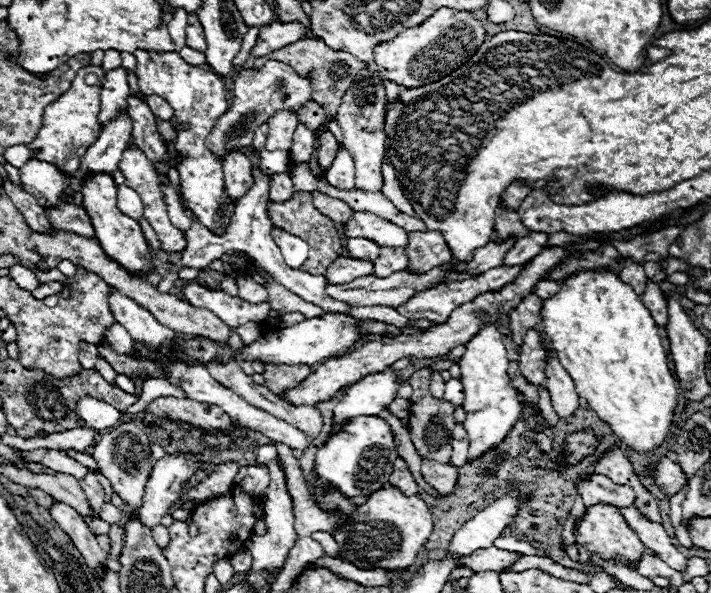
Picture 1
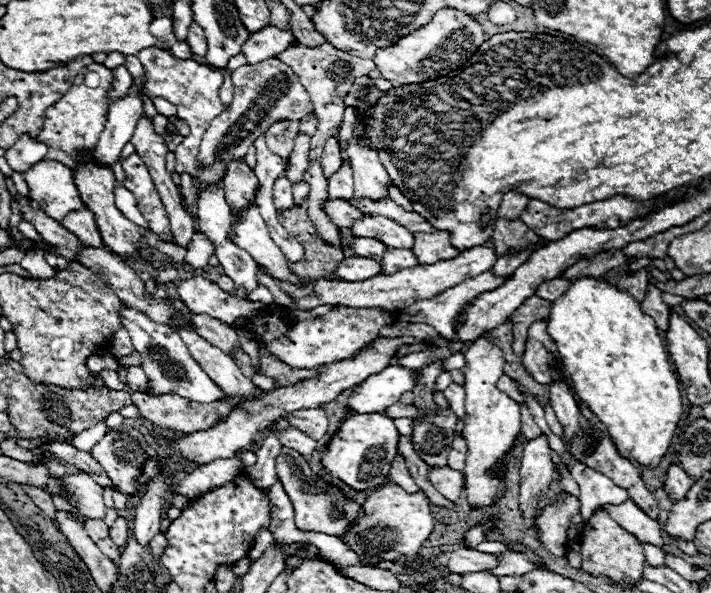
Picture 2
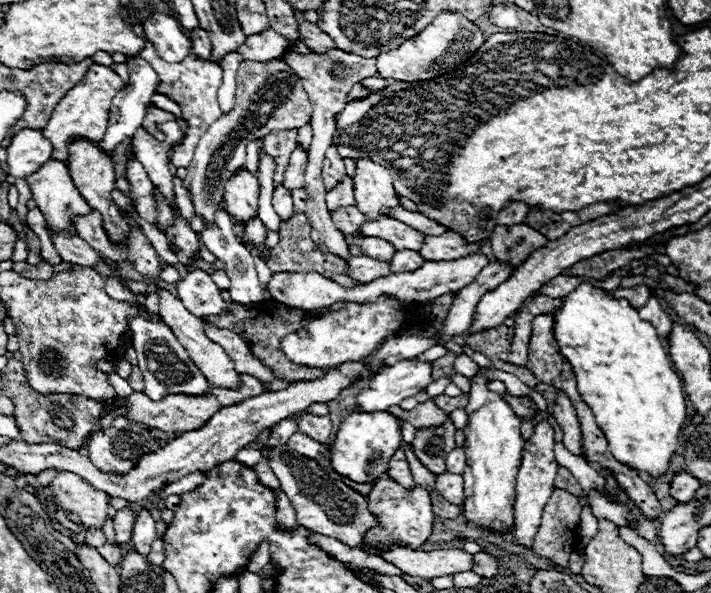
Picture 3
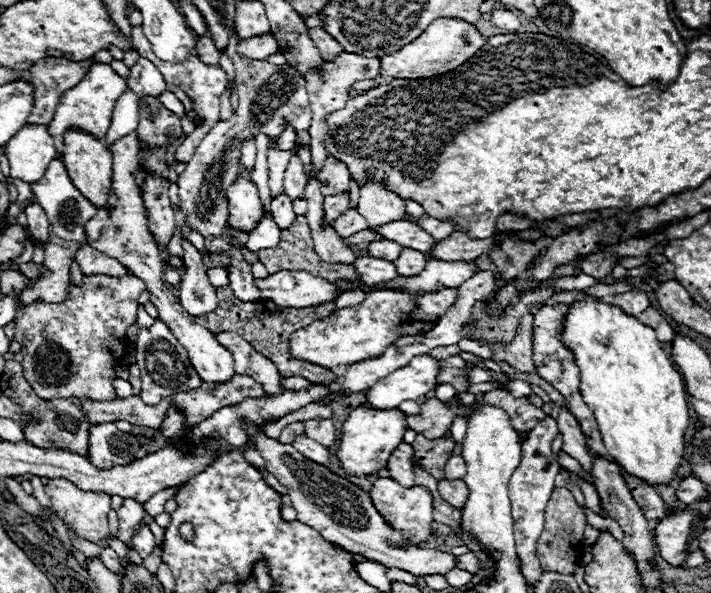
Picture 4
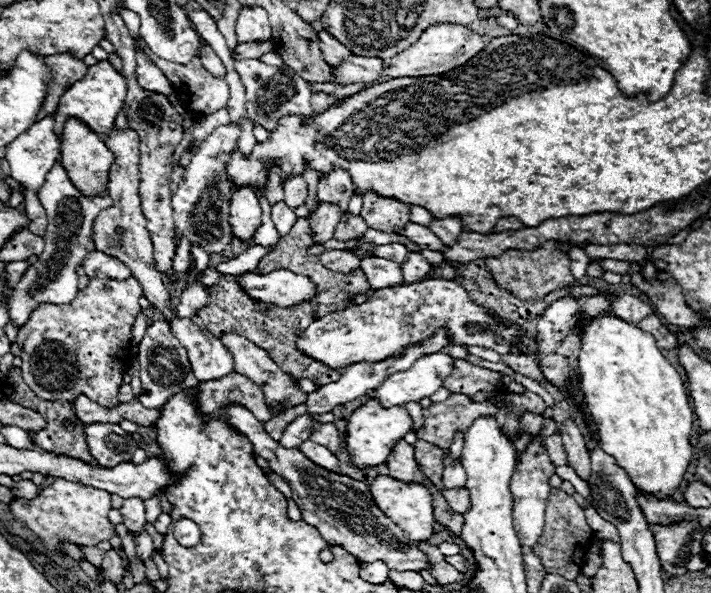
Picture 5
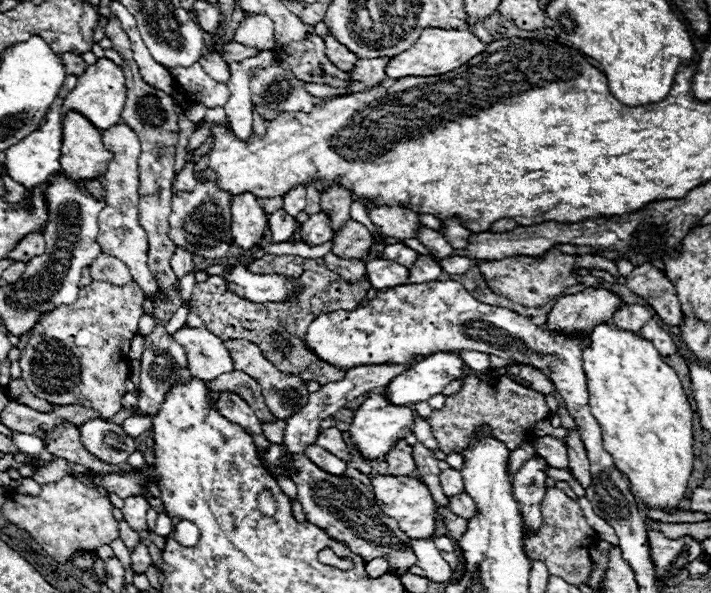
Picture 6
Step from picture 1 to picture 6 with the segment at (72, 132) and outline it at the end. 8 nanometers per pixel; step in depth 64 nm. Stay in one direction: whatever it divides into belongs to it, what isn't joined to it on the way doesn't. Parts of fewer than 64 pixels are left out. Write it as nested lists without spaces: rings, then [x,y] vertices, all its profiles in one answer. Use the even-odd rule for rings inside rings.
[[[100,58],[94,66],[88,66],[86,72],[78,78],[76,88],[72,92],[66,94],[64,102],[62,102],[62,116],[66,116],[68,112],[78,112],[82,116],[86,116],[98,130],[108,130],[116,124],[120,124],[120,114],[124,108],[124,100],[126,100],[126,78],[120,66],[116,66],[112,60],[108,58]]]

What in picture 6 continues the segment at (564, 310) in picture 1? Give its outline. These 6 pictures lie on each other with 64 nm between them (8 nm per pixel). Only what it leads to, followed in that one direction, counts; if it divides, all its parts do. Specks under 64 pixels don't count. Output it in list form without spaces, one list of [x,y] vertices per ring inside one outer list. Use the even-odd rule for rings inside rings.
[[[598,324],[590,332],[590,346],[582,352],[582,368],[588,376],[590,410],[602,430],[602,446],[612,454],[614,464],[624,472],[632,484],[632,492],[640,506],[674,510],[686,498],[686,486],[692,472],[694,452],[692,452],[692,408],[688,396],[684,394],[678,374],[664,362],[660,352],[642,336]]]

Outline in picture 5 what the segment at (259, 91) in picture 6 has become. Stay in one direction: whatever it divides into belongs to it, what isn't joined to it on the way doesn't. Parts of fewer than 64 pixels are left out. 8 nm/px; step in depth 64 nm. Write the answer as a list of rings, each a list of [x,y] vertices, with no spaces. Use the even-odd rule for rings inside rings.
[[[234,60],[234,68],[240,74],[240,80],[246,90],[246,114],[252,120],[252,124],[266,128],[268,132],[274,132],[278,126],[278,120],[282,116],[312,116],[312,104],[310,104],[310,84],[296,76],[292,68],[288,66],[268,66],[260,60]]]

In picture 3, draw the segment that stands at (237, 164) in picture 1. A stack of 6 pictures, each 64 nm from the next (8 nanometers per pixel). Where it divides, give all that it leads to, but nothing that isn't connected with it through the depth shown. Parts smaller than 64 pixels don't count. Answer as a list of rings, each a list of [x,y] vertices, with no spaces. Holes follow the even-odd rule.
[[[246,168],[236,170],[224,188],[224,202],[228,214],[240,224],[258,214],[258,180]]]

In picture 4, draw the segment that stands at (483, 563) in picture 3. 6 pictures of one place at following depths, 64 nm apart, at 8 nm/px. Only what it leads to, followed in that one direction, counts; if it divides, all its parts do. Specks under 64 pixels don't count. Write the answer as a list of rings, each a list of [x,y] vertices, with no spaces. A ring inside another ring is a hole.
[[[468,552],[468,554],[464,554],[464,556],[458,556],[458,560],[460,560],[458,568],[460,568],[460,570],[468,570],[468,572],[472,572],[472,574],[476,574],[476,572],[480,572],[480,570],[484,568],[484,564],[480,562],[480,558],[478,558],[474,552]]]

